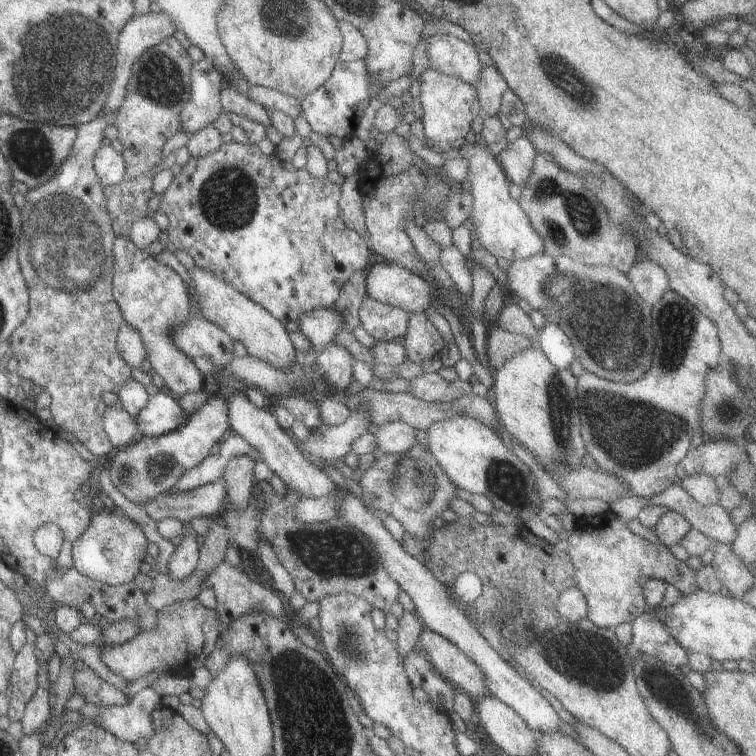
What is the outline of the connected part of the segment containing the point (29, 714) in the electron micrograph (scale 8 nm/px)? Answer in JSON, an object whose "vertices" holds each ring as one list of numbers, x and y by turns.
{"vertices":[[37,688,33,692,33,698,27,702,25,712,21,716,21,732,25,736,39,734,45,722,51,718,51,704,49,704,49,692,43,688]]}

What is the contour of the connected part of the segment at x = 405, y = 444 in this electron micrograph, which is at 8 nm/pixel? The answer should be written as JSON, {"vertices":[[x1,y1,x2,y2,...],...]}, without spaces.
{"vertices":[[385,422,385,424,377,426,373,440,385,456,407,454,407,450,411,450,417,444,413,428,403,422]]}

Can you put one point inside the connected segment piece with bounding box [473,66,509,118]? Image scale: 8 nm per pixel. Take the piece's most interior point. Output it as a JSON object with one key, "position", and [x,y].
{"position":[490,87]}

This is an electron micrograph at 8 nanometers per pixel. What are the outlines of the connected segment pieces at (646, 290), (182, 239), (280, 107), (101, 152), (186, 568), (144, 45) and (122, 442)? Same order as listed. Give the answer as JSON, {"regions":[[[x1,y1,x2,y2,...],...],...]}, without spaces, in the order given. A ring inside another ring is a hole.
{"regions":[[[653,260,635,262,625,276,629,278,629,282,633,284,633,290,641,296,641,300,647,306,655,304,669,290,667,272]],[[229,142,229,144,221,144,215,152,203,156,203,158,195,158,189,156,189,160,181,166,181,170,173,176,171,184,165,188,165,192,161,192,161,202,159,202,159,212,163,216,167,216,167,230,165,230,165,238,169,244,173,244,177,250,183,250,185,254,189,254,195,262,195,266,213,272,217,278,225,280,227,284,231,284,237,292,241,292,243,296,247,296,249,300,253,300,255,304,261,304,263,310,267,310,275,320,279,320,281,324,287,324,289,320,299,320,299,316,317,310,317,308,331,308,339,296,339,290,343,288,343,284,351,278,353,272,361,272,369,268,369,244,365,238,361,238,357,232,349,230,343,220,339,218,339,208,337,202,341,198,341,186,331,184,327,178,319,180,315,176,311,176,305,168,293,168,291,162,283,162,279,160,275,154,265,156,259,152,257,144,239,144,239,142]],[[249,86,245,96,251,102,265,108,267,112,281,112,285,116,291,116,293,120,297,116,301,116,301,102,297,98,281,94,277,90,271,90,271,88,265,88,265,86]],[[99,146,93,154,93,172,103,188,119,184,125,174,123,154,115,152,111,146]],[[189,526,185,528,183,532,183,540,181,544,175,548,175,552,171,554,171,558,167,560,167,576,173,578,173,580,181,580,181,578,187,578,195,566,197,566,197,560,199,560,199,544,197,544,197,536,189,530]],[[147,12,143,16,133,16,119,32,117,36,117,44,115,44,115,68,111,72,111,84,109,84,109,90,107,90,107,98,105,98,105,104,101,108,101,112,95,116,95,118,101,118,101,116,109,116,109,114,115,114,125,98,125,92,127,92,127,80,129,80,129,72,135,64,135,60,149,48,157,46,159,42,163,42,165,38,171,38,175,32,175,26,173,22,169,20,167,14,161,14,161,12]],[[107,406,105,414,103,414,103,430,113,446,113,452,133,444,139,438,135,418,129,412,117,410,113,406]]]}

